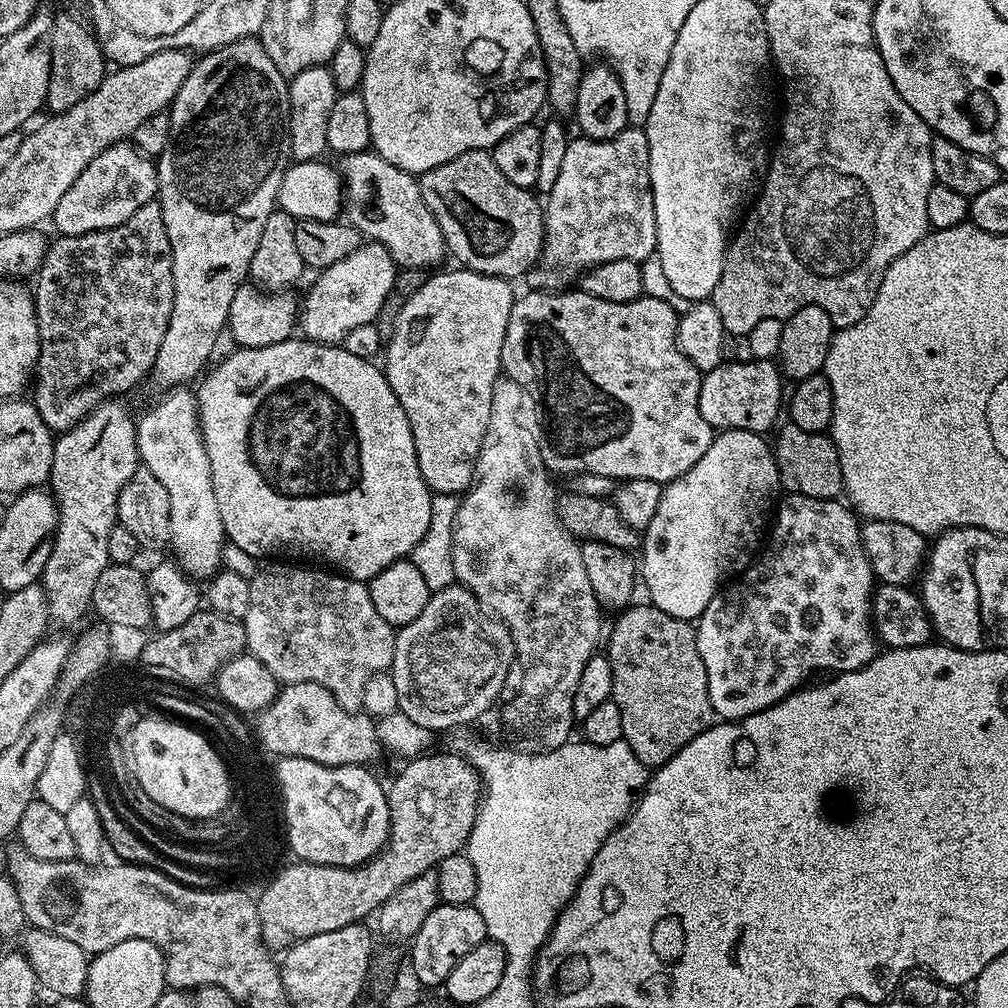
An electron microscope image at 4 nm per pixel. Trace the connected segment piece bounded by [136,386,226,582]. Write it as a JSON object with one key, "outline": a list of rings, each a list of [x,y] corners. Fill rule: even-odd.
{"outline":[[[187,387],[165,391],[157,404],[152,404],[136,420],[136,448],[140,452],[140,464],[166,486],[170,498],[170,534],[168,544],[175,563],[197,581],[204,582],[221,571],[223,550],[226,545],[222,514],[218,514],[218,498],[214,498],[214,482],[210,474],[210,460],[204,449],[200,433],[200,418],[196,414],[196,397]]]}

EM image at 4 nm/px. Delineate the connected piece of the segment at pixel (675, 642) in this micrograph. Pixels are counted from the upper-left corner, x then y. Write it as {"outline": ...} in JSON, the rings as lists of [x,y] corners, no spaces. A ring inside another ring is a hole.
{"outline":[[[639,602],[633,603],[617,615],[620,617],[614,620],[613,633],[610,637],[609,646],[606,649],[606,655],[610,662],[610,670],[612,671],[611,699],[618,706],[618,710],[622,710],[623,740],[630,746],[630,750],[634,750],[638,762],[642,762],[644,767],[649,770],[655,770],[662,767],[666,762],[670,762],[670,758],[674,758],[674,754],[678,754],[678,750],[682,750],[682,746],[686,746],[686,742],[698,738],[698,734],[702,734],[706,729],[711,728],[713,724],[717,723],[718,717],[714,706],[710,702],[706,666],[702,666],[702,654],[698,654],[695,627],[693,627],[689,621],[683,620],[682,618],[674,618],[670,614],[666,614],[666,610],[658,610],[651,602],[643,603],[644,604],[639,604]]]}

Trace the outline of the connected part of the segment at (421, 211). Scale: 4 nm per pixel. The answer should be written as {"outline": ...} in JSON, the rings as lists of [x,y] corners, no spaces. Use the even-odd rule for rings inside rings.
{"outline":[[[374,150],[340,156],[338,162],[338,171],[344,186],[342,212],[347,223],[357,228],[361,237],[381,244],[392,255],[392,261],[404,270],[428,270],[431,264],[438,263],[446,256],[442,230],[434,214],[430,214],[420,193],[419,179],[413,173],[386,162]]]}

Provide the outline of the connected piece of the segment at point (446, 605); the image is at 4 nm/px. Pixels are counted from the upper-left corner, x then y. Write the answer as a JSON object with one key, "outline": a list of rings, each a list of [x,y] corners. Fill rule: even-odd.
{"outline":[[[458,583],[433,591],[422,614],[418,614],[414,622],[398,629],[396,634],[390,671],[398,689],[399,711],[434,734],[440,734],[447,728],[460,728],[478,719],[492,703],[497,703],[502,682],[506,682],[506,674],[515,660],[516,647],[510,630],[501,620],[493,618],[480,607],[472,591]]]}

